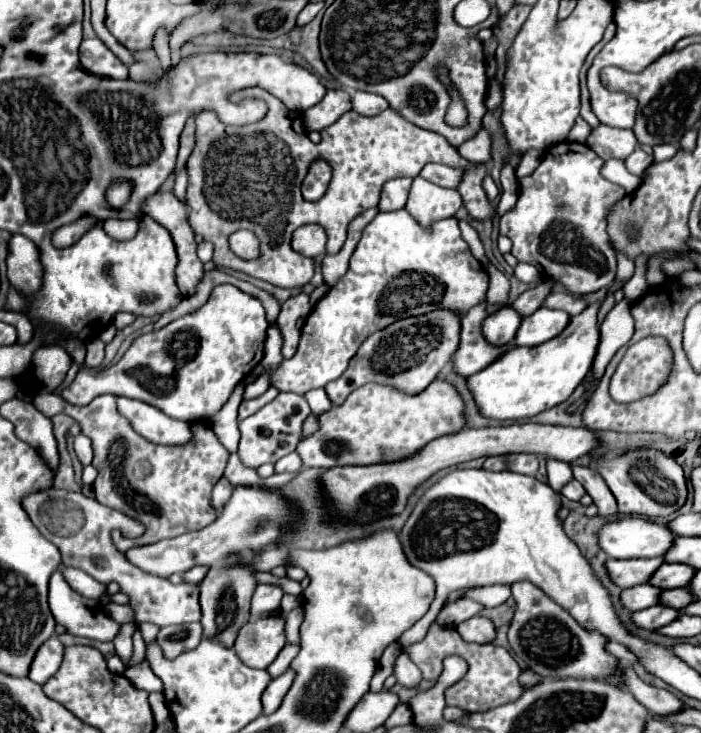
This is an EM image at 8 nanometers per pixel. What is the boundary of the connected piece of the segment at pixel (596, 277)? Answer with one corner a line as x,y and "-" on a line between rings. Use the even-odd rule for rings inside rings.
560,143
544,153
542,163
528,177
520,179
516,205
500,217
500,235
512,241
512,255
518,261
540,265
548,277
562,283
570,293
586,295
608,287
616,277
616,251
606,233
606,209
624,197
624,189
602,177
604,159
600,159
588,145

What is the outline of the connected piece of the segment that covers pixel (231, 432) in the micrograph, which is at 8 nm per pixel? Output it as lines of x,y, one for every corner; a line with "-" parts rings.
238,385
236,391
234,391
234,395
222,407
222,411
218,411
212,417
212,429
218,435
220,443
230,453
236,453
238,451
238,441
240,441
240,431
238,431
238,405
242,401
242,393
244,393
244,385

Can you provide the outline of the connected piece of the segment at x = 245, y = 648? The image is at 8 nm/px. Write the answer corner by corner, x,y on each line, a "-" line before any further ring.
284,615
278,617
260,617
256,621
248,621
246,627
240,629
236,641
238,657
254,669
266,669
286,645
284,631

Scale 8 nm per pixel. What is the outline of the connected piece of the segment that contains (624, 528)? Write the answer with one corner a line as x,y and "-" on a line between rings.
626,517
606,523
600,529
600,547
612,559
664,557
678,535
666,525
646,521
642,517

